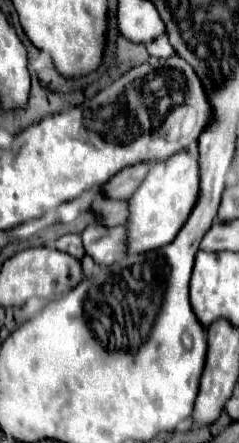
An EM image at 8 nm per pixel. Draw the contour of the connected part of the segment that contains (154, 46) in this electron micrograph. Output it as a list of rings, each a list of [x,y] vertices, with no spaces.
[[[167,34],[159,36],[155,42],[149,42],[149,44],[147,44],[147,52],[149,52],[151,56],[155,56],[155,58],[169,58],[171,54],[175,54],[173,46],[169,44]]]

